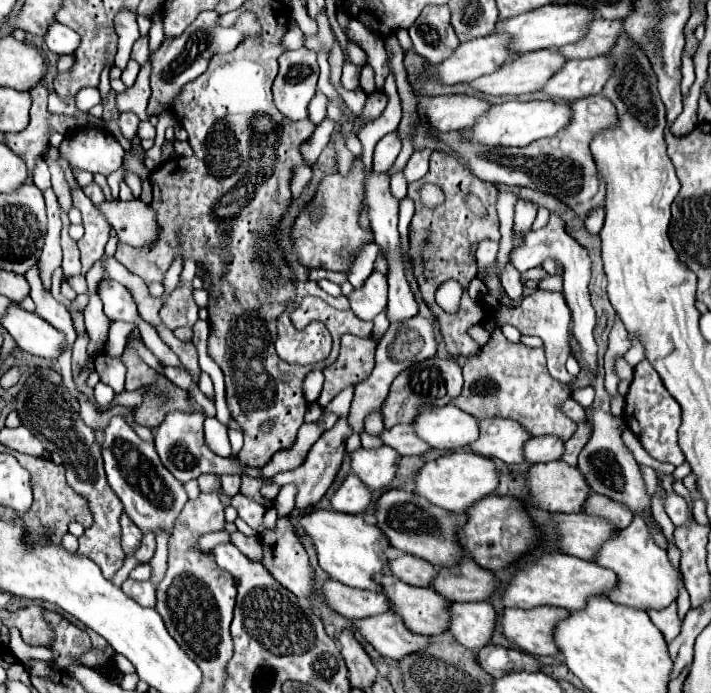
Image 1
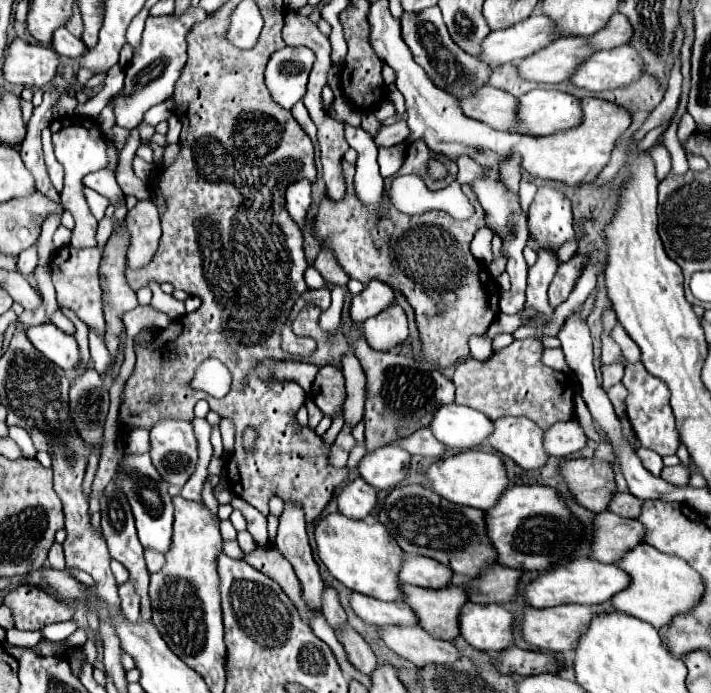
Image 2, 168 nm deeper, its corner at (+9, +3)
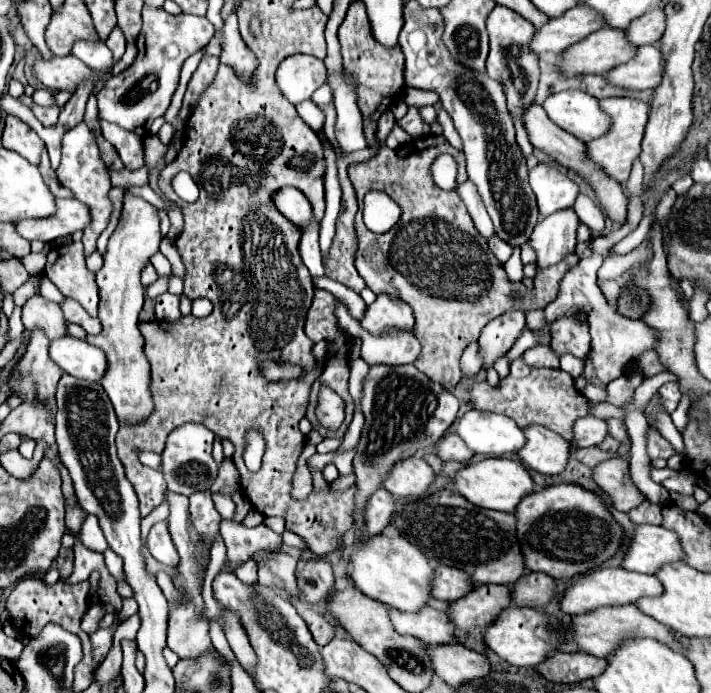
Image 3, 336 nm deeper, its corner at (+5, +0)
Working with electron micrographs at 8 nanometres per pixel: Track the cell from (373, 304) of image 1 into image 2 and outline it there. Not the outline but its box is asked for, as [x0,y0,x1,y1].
[350,279,394,321]

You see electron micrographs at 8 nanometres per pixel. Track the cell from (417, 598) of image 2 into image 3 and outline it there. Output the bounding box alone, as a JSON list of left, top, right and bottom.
[448,586,510,654]

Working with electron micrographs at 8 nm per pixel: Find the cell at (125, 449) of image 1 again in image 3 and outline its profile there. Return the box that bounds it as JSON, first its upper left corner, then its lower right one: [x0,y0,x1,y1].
[148,522,178,566]

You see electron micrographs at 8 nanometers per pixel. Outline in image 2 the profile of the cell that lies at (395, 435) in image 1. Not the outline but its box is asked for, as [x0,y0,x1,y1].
[398,427,446,457]

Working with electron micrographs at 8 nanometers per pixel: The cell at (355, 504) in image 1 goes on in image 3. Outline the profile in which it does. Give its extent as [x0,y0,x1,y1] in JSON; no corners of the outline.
[364,488,394,536]

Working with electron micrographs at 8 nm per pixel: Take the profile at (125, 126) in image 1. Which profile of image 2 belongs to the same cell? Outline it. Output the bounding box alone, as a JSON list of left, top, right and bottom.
[126,9,148,51]

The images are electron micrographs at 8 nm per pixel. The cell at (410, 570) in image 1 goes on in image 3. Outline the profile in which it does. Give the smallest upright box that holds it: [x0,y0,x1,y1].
[432,566,474,602]

